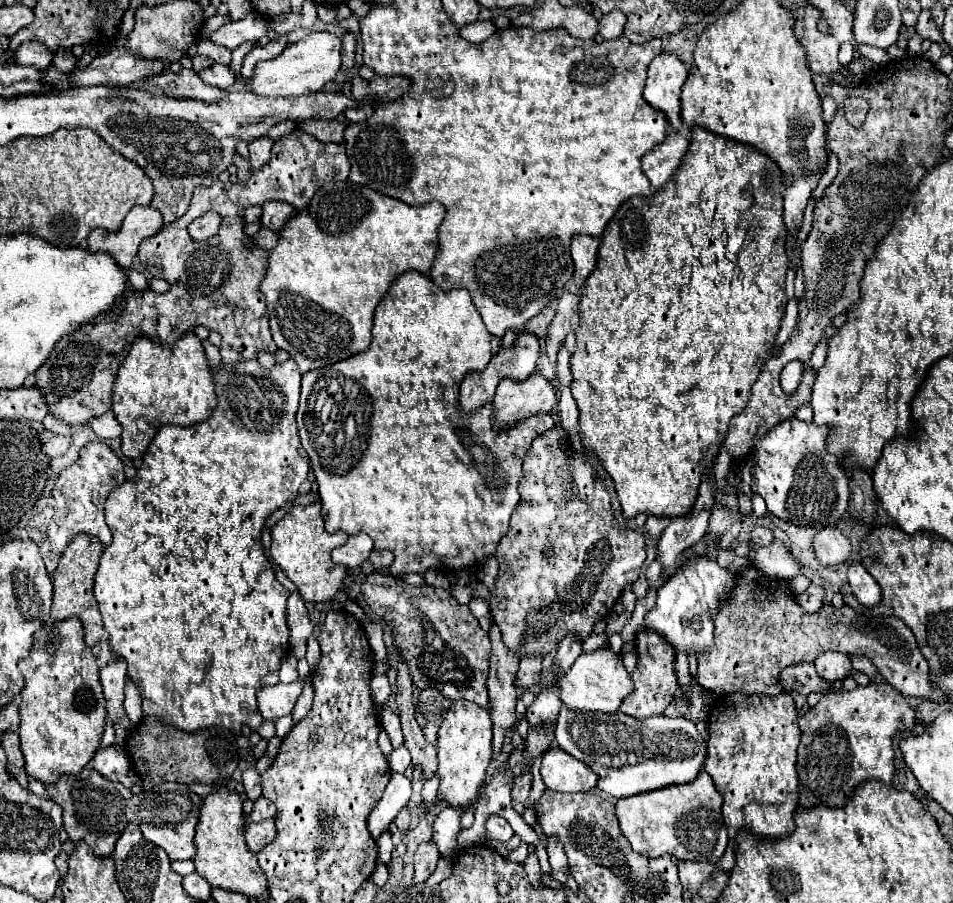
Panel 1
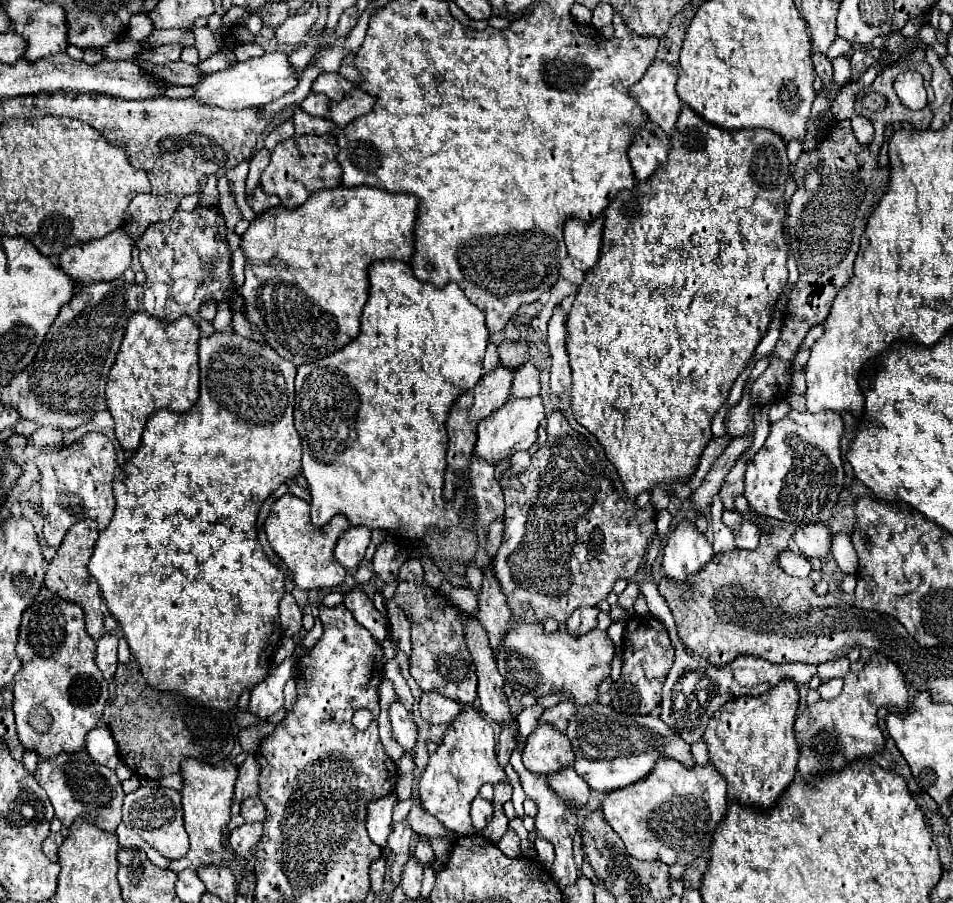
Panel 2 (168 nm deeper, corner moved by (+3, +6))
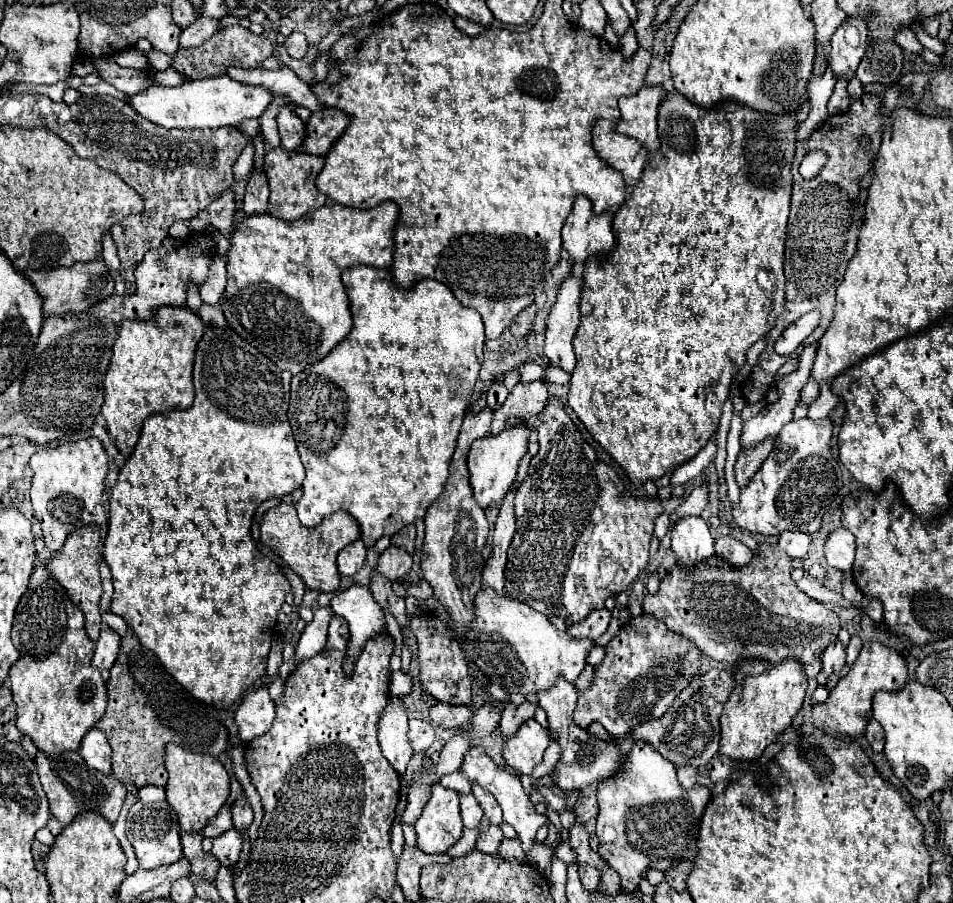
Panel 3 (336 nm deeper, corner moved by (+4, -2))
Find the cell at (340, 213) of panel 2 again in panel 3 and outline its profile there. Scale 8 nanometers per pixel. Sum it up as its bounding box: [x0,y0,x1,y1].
[220,203,398,373]

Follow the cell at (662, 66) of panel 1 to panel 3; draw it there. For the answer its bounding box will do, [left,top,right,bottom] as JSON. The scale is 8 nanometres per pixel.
[614,87,668,153]

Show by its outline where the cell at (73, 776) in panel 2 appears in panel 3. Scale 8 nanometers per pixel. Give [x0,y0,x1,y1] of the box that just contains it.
[34,751,128,825]

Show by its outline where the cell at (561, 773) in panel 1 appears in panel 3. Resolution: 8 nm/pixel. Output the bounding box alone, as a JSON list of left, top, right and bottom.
[502,719,550,775]

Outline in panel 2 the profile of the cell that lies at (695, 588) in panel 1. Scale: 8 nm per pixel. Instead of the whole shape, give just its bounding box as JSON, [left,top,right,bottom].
[663,521,713,583]

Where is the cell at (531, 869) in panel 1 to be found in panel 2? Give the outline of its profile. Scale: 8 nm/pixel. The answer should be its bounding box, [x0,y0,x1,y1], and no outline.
[497,831,523,859]

